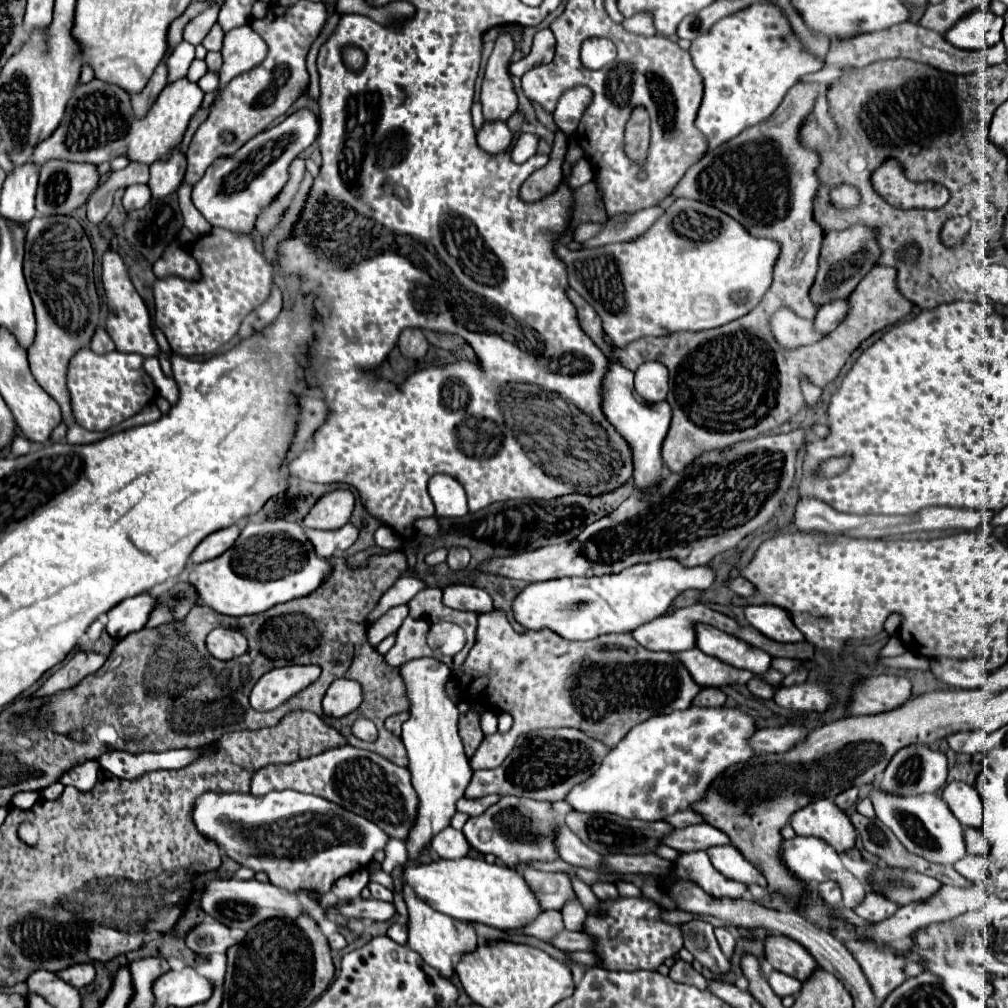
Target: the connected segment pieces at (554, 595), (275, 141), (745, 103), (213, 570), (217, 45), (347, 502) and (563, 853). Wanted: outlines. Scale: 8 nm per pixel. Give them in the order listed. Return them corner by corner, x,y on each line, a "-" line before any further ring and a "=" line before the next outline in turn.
660,558
654,562
634,564
618,574
594,578
556,578
528,584
514,600
514,618
528,630
550,628
566,640
592,640
612,632
632,632
638,626
662,616
670,602
684,590
708,590
716,580
708,564
682,566
678,558
=
306,108
290,114
284,122
256,134
236,154
222,156
210,164
204,178
192,188
194,206
212,226
252,232
258,212
286,184
288,164
314,142
316,134
316,116
=
766,2
716,22
708,34
692,40
690,56
704,78
704,100
694,124
706,136
708,150
770,118
800,76
822,68
822,62
812,58
792,34
786,16
=
260,522
260,524
246,524
234,542
222,556
194,564
188,564
188,580
198,590
198,600
204,606
210,606
218,614
226,616
244,616
244,614
258,614
268,610
274,604
288,602
298,596
306,596
320,586
324,576
330,572
330,562
318,558
310,540
304,536
304,528
294,522
=
218,22
212,26
212,30
208,32
208,36
204,38
204,48
206,50
220,50
222,48
222,38
224,38
224,34
222,34
222,26
218,26
=
334,490
316,502
316,506
304,518
304,526
318,530
338,530
340,526
348,524
352,510
354,494
350,490
=
566,826
560,828
556,844
560,850
560,858
572,866
582,866
582,868
594,870
594,866
598,866
598,862
602,862
602,854
584,846
584,842
574,832
570,832

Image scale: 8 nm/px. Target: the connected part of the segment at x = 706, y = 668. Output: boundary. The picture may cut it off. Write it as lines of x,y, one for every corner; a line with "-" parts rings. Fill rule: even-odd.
698,648
680,652
676,656
688,668
688,672
692,674
692,678
700,686
734,686
734,684
746,684
750,678
755,676
748,670
734,668
734,666
730,666
726,662
720,662
714,656
702,654
702,650
698,650

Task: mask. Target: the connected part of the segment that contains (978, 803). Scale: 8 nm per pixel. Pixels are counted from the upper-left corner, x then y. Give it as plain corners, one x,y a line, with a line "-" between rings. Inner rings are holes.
950,782
946,784
942,798
962,826
982,828
982,798
974,786
966,782

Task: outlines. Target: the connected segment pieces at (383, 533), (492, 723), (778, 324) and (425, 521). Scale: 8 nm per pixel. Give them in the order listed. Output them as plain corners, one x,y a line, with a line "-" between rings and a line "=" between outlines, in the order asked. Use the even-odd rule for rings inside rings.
380,526
374,532
374,540
382,550
398,550
402,546
402,540
398,538
398,534
388,526
=
484,712
480,716
480,726
484,734
494,734
498,732
498,722
496,722
496,714
494,712
=
788,308
778,310
774,314
774,318
770,320
770,324
772,324
774,336
786,348
794,348
794,346
802,346
802,344
814,344
814,342
824,338
822,334
814,332
812,320
802,320
=
418,518
416,522
414,522
414,528
416,528
416,532
420,532
420,534
424,534
424,536
436,536
438,534
438,526
436,526
438,522
434,520
434,518

